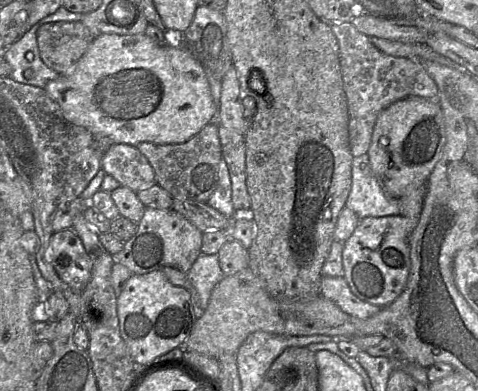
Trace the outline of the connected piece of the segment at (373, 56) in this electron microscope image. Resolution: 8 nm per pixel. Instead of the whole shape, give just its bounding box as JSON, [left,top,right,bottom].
[331,22,438,157]

